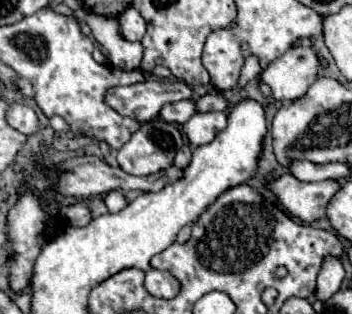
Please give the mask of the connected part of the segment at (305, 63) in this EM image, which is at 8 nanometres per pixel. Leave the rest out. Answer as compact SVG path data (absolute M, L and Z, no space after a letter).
M289 48L261 74L277 100L297 100L317 80L319 60L311 48Z

